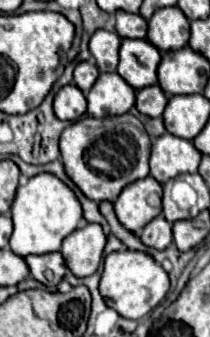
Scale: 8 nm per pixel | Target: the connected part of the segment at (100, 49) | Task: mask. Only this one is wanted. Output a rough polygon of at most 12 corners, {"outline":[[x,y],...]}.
{"outline":[[96,30],[90,52],[100,72],[118,66],[120,36]]}

